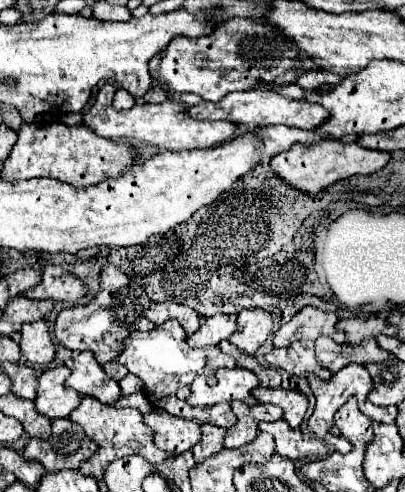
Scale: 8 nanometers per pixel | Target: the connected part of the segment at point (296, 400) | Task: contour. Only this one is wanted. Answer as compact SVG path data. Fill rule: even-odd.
M256 387L254 389L254 397L262 403L272 403L272 405L278 405L282 407L284 411L284 419L288 421L288 425L292 429L298 429L302 419L304 419L304 413L306 413L306 407L308 407L308 399L304 393L296 391L296 389L270 389L270 387Z

